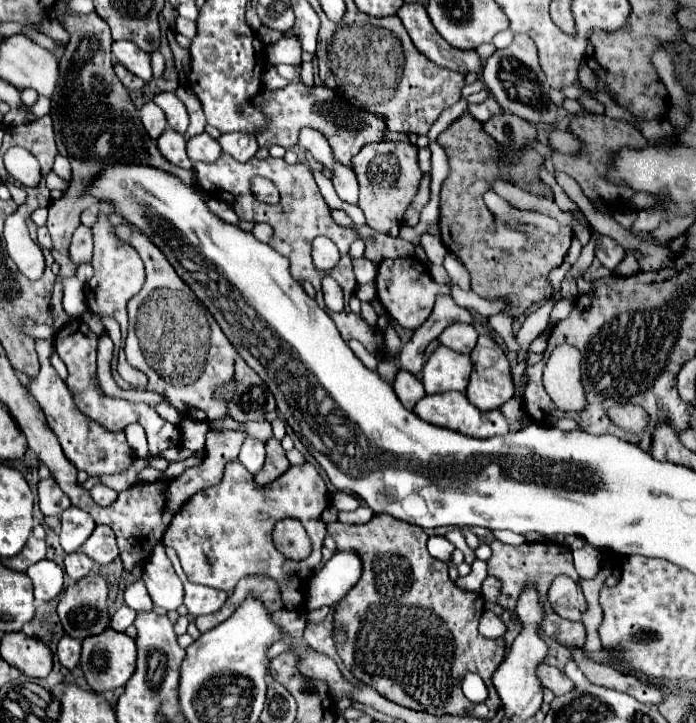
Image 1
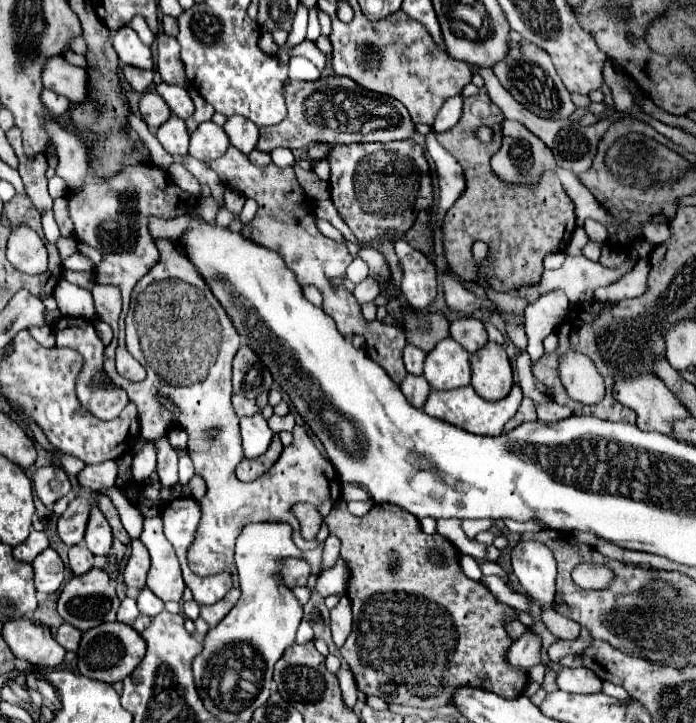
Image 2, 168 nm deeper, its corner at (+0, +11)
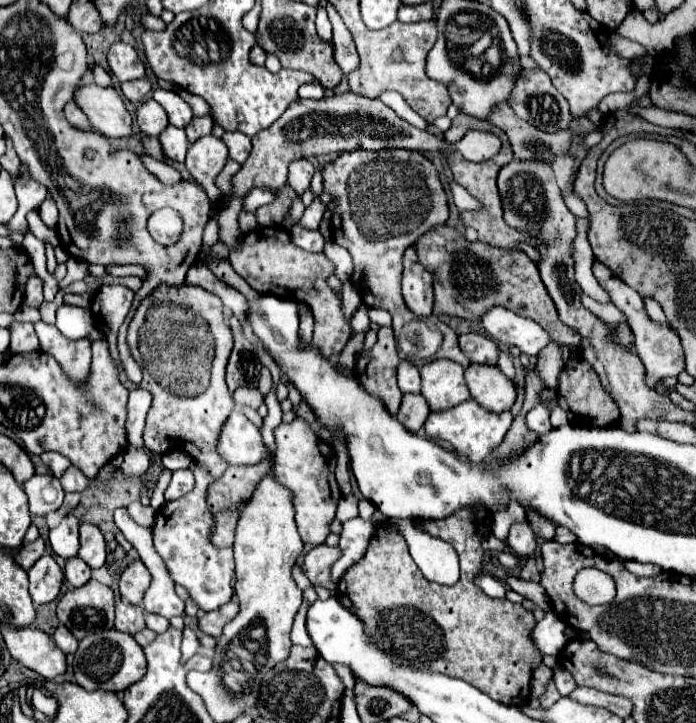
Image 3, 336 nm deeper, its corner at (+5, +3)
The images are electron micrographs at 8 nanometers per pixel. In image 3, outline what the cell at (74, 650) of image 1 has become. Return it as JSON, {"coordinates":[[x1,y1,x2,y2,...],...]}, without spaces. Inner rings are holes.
{"coordinates":[[60,624,58,626,58,630,54,632,54,642,56,642,56,646,64,652,64,654,74,654,76,652,76,648,78,648,78,640]]}

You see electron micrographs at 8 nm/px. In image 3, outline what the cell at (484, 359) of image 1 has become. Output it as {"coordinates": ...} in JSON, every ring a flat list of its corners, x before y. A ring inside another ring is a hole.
{"coordinates":[[470,364,464,372,470,396,490,412,510,410,516,400,516,386,496,366]]}

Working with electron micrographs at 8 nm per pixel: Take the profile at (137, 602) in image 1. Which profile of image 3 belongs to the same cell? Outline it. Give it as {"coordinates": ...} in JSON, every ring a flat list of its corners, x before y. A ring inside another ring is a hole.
{"coordinates":[[146,614,146,626,150,628,150,630,154,630,154,632,164,632,170,624,168,624,168,620,164,618,164,616,158,616,158,614]]}

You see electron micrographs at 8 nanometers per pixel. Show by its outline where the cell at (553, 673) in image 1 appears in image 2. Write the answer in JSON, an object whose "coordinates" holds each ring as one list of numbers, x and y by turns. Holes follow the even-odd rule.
{"coordinates":[[565,668,557,676,557,684,561,690,573,694,595,694,603,688,599,676,587,668]]}

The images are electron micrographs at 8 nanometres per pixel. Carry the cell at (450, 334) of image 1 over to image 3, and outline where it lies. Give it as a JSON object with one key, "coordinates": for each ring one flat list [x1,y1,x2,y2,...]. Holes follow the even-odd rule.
{"coordinates":[[468,332,468,334,460,334,458,336,458,344,460,350,466,354,466,358,470,362,478,362,478,364,496,364,498,358,498,344,494,340,490,340,484,334,478,332]]}

